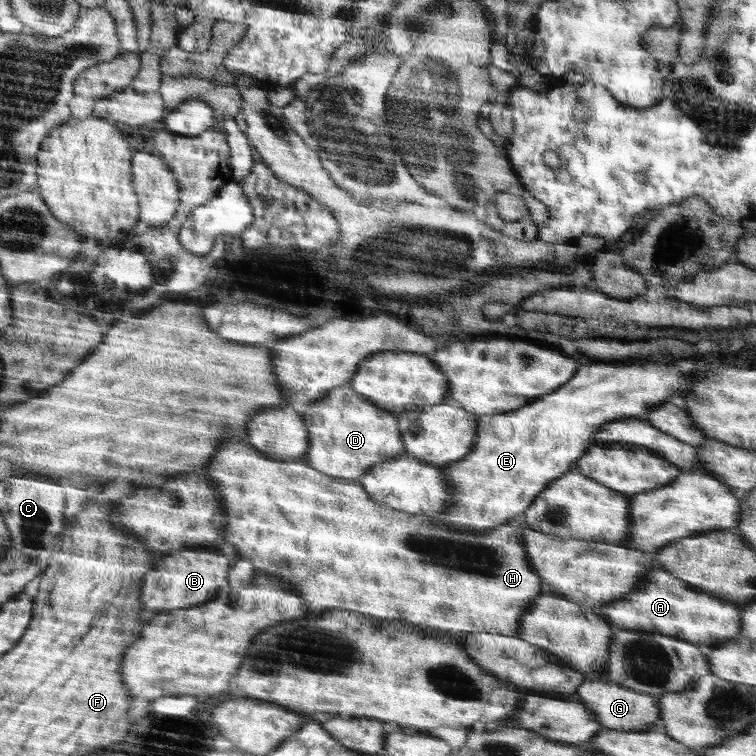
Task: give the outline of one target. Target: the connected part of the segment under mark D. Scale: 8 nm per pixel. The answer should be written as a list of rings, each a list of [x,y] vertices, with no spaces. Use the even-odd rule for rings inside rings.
[[[349,383],[339,386],[338,389],[332,389],[326,397],[316,401],[314,405],[310,405],[300,415],[309,432],[309,445],[304,461],[332,478],[359,480],[372,467],[404,453],[406,443],[404,443],[402,431],[400,431],[399,415],[376,406],[366,396],[358,394]]]

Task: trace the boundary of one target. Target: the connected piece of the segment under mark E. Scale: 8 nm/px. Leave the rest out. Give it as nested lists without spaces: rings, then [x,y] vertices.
[[[680,360],[674,364],[644,362],[636,364],[591,364],[582,366],[564,386],[544,397],[532,401],[530,405],[508,413],[479,415],[478,442],[472,452],[462,461],[450,463],[442,469],[451,478],[454,501],[444,513],[437,514],[442,522],[447,522],[454,531],[482,533],[496,529],[506,522],[523,517],[538,494],[552,481],[568,474],[574,464],[591,448],[592,437],[604,425],[620,419],[646,419],[648,408],[668,400],[668,396],[682,396],[686,390],[684,378],[694,370],[702,368],[704,362]]]

